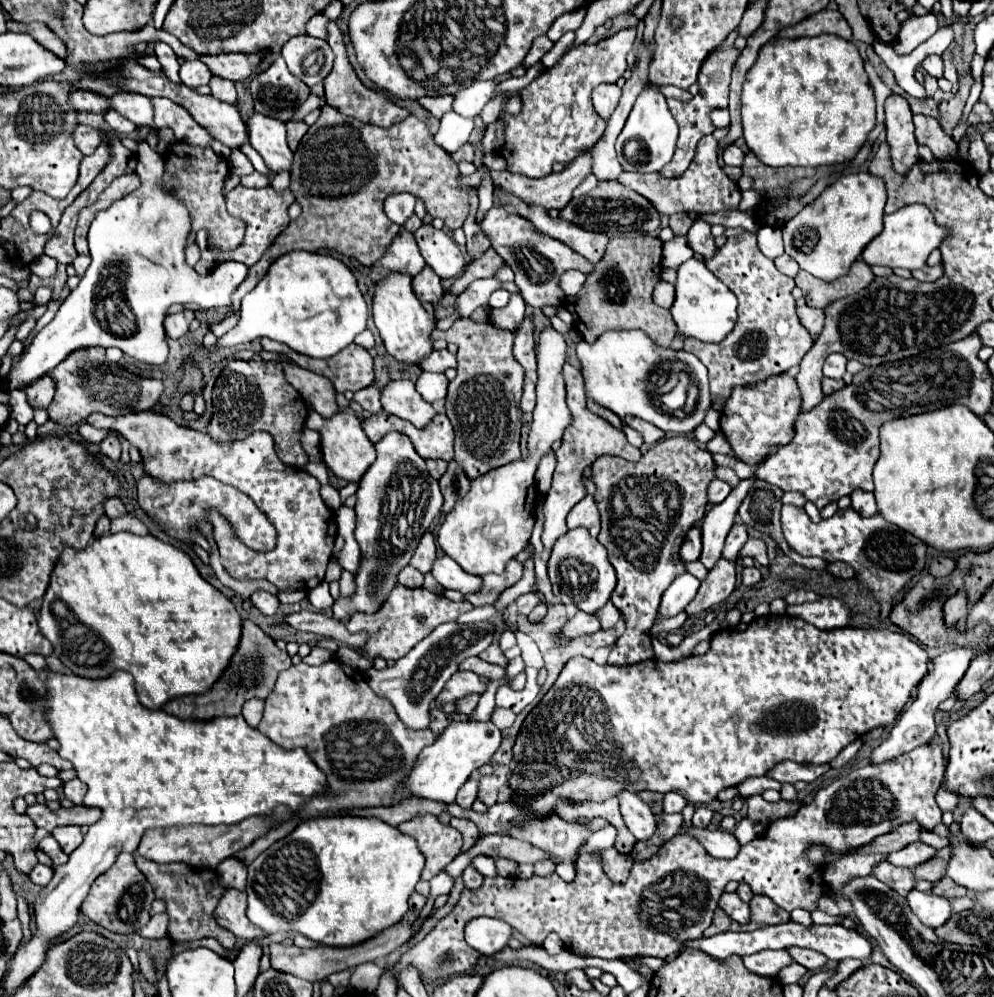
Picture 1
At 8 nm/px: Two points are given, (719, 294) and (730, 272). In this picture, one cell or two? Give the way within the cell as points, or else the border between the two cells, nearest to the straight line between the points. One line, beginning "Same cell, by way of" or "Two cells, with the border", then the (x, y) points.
Two cells, with the border (683, 350), (684, 341), (687, 338), (698, 338), (703, 342), (710, 343), (721, 342), (733, 330), (738, 318), (737, 297), (705, 266), (704, 261)

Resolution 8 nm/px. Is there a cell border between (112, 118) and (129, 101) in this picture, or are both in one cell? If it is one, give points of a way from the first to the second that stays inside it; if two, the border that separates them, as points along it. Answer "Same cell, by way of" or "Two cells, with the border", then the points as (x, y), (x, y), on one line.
Two cells, with the border (110, 109), (128, 118), (138, 127)

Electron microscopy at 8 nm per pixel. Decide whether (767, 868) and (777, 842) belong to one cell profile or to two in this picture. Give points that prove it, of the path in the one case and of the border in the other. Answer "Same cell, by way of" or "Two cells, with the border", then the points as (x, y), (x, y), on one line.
Same cell, by way of (778, 856)

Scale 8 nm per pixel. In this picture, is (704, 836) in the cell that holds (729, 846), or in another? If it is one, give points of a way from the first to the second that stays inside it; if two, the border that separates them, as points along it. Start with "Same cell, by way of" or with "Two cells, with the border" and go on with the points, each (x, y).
Same cell, by way of (717, 840)

